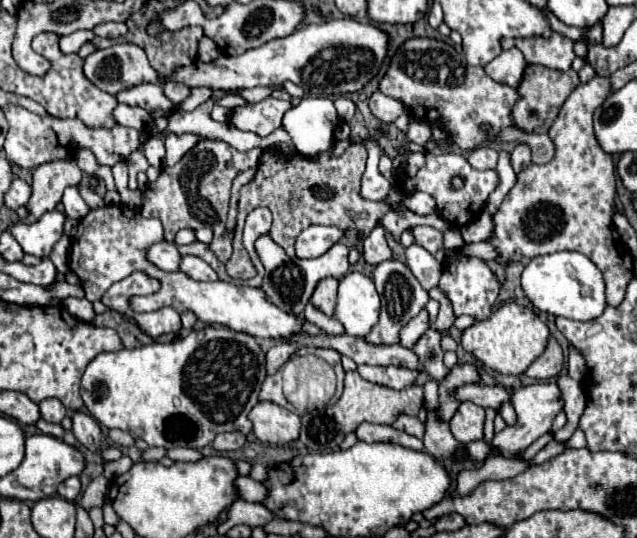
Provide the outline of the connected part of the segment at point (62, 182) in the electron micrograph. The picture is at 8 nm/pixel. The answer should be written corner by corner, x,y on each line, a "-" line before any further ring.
73,159
69,161
53,161
43,163
33,173
33,193
27,203
27,217
21,223
35,223
43,217
43,213
53,211
63,197
63,191
71,185
79,185
83,171
77,167

